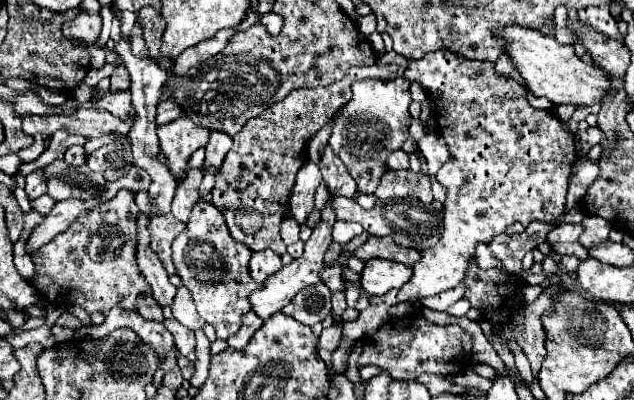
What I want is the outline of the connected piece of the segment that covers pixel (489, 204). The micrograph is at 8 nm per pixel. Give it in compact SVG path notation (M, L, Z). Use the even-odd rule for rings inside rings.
M438 49L434 53L426 53L422 59L408 61L404 77L422 85L430 93L432 101L436 103L436 127L450 151L448 163L444 163L438 171L438 183L448 191L444 201L444 233L434 249L420 253L420 259L414 263L414 275L402 289L394 289L382 297L370 297L370 305L354 321L344 323L340 349L332 357L336 373L344 371L346 353L354 341L374 335L378 327L390 319L388 309L392 305L402 301L416 303L424 297L438 295L462 283L478 243L490 243L492 237L504 233L506 227L516 221L528 227L532 221L550 223L560 213L564 213L568 177L572 173L572 165L578 159L574 135L554 113L533 108L528 102L526 88L516 84L518 82L514 79L498 74L494 66L494 63L487 61L468 60L464 57L460 59L458 53L448 49Z

